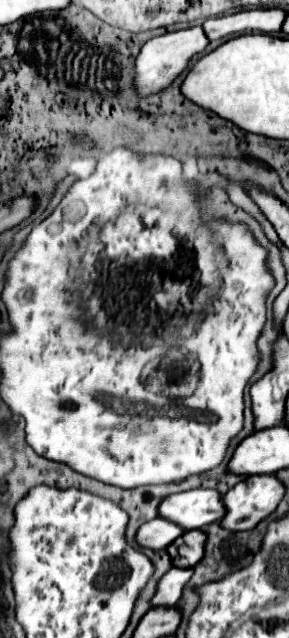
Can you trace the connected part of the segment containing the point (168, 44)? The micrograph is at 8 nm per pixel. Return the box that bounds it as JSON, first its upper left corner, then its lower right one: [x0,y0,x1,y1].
[132,26,208,96]

